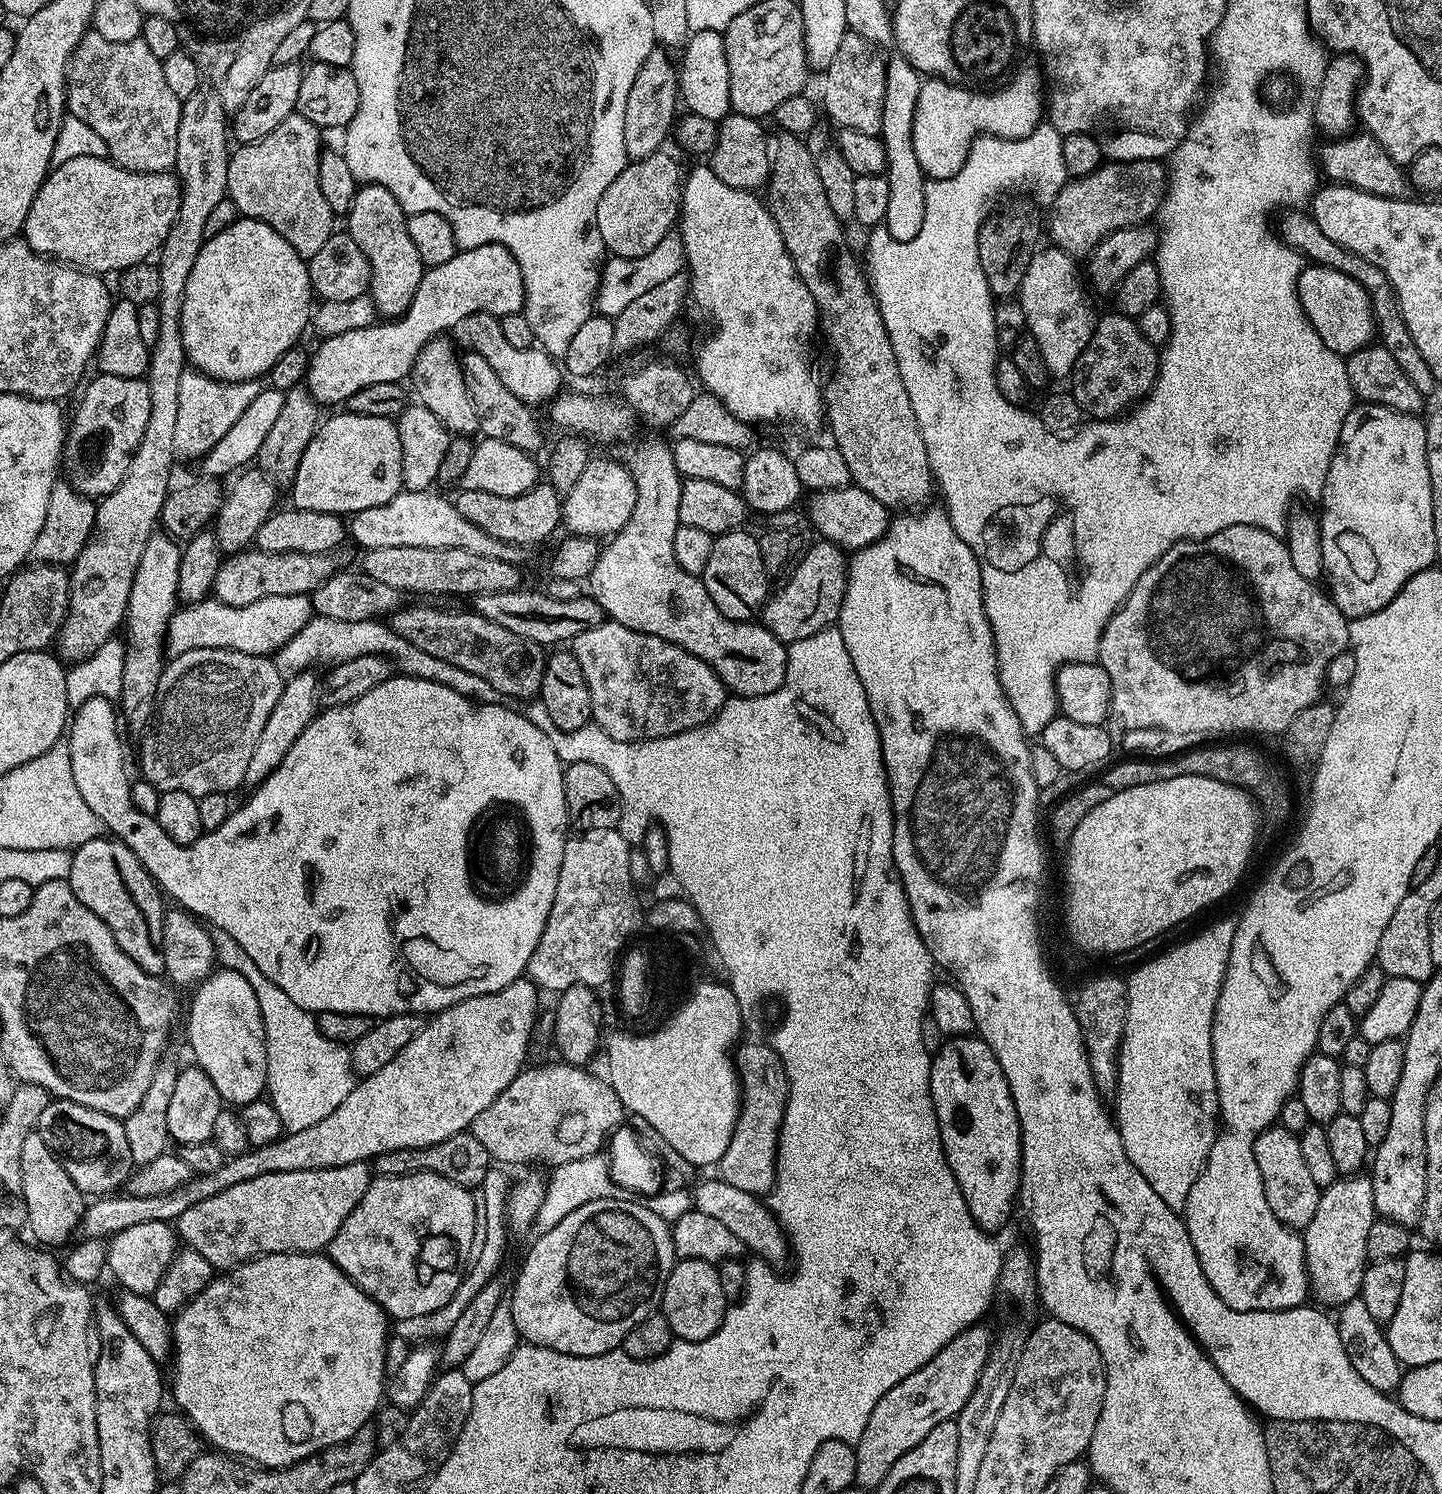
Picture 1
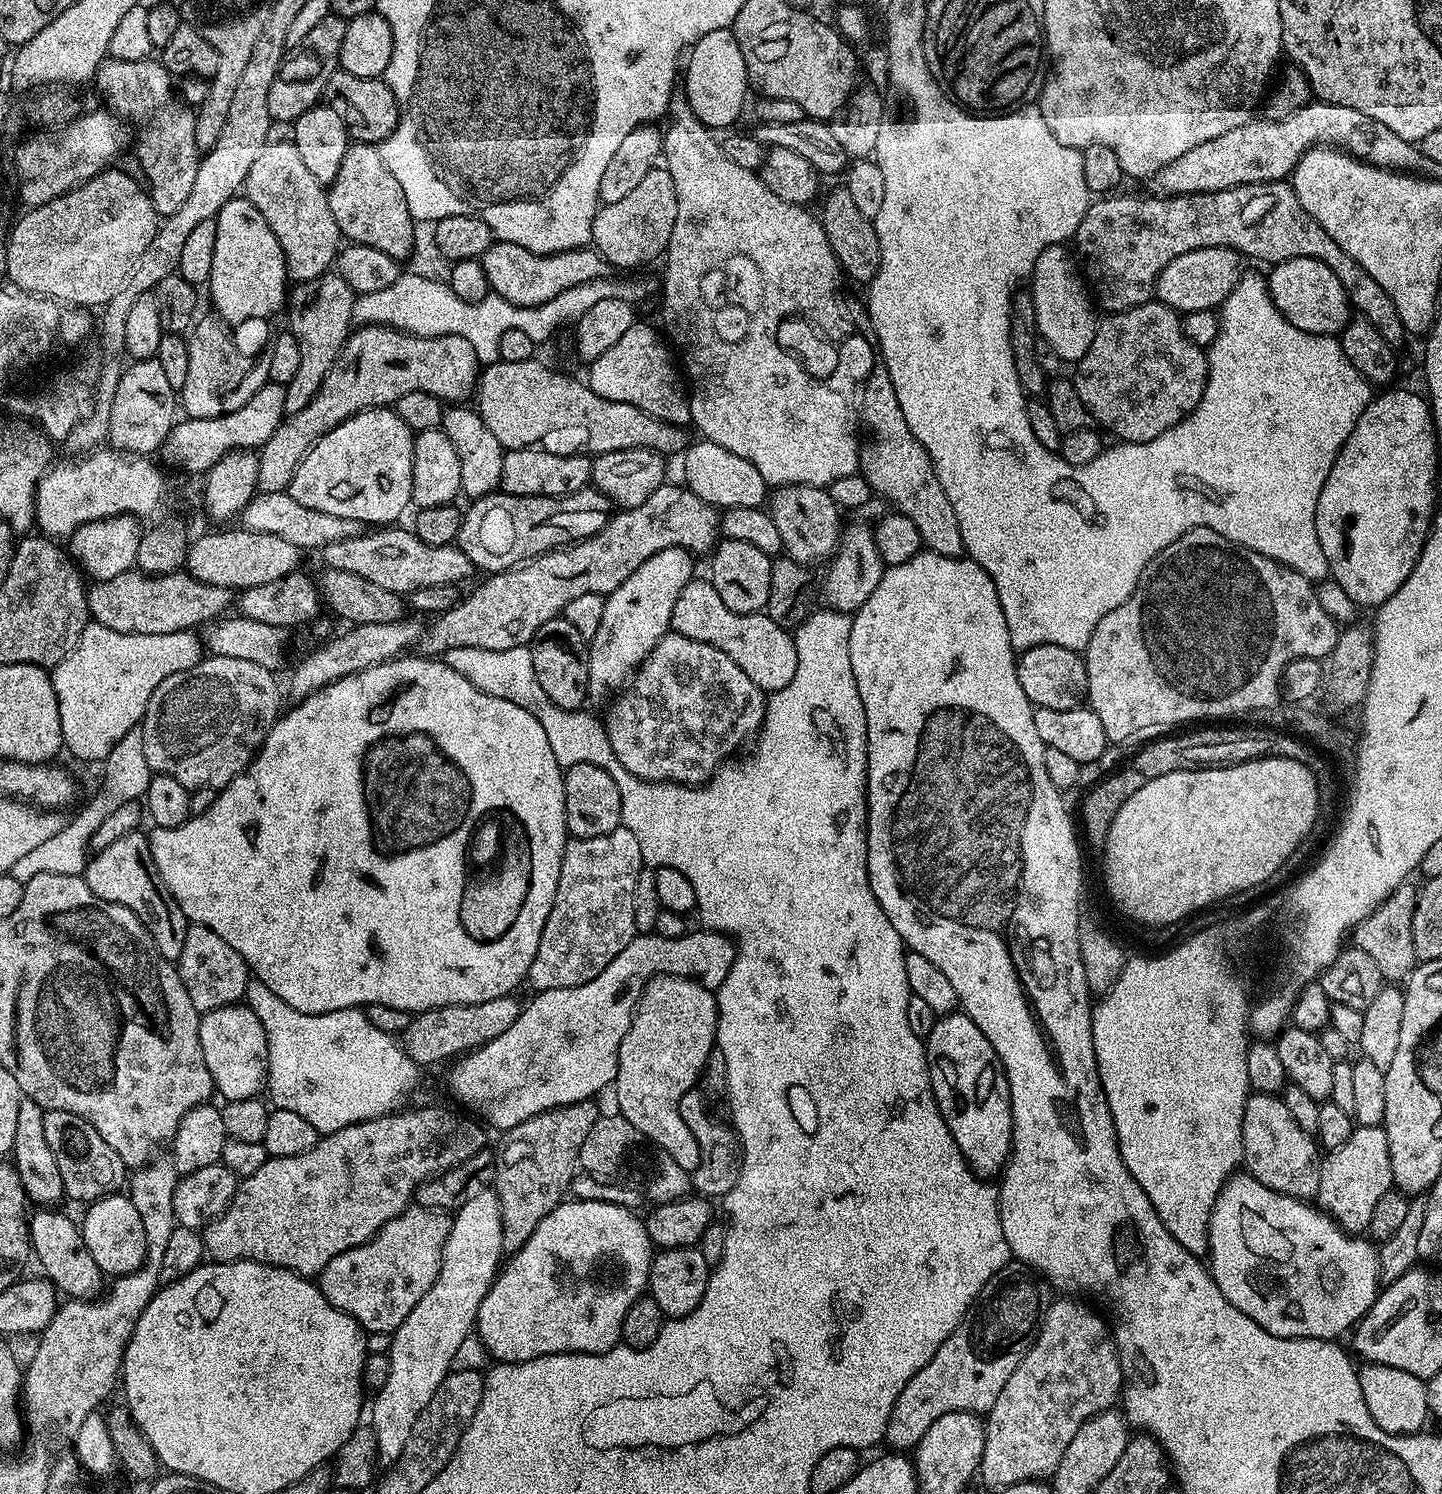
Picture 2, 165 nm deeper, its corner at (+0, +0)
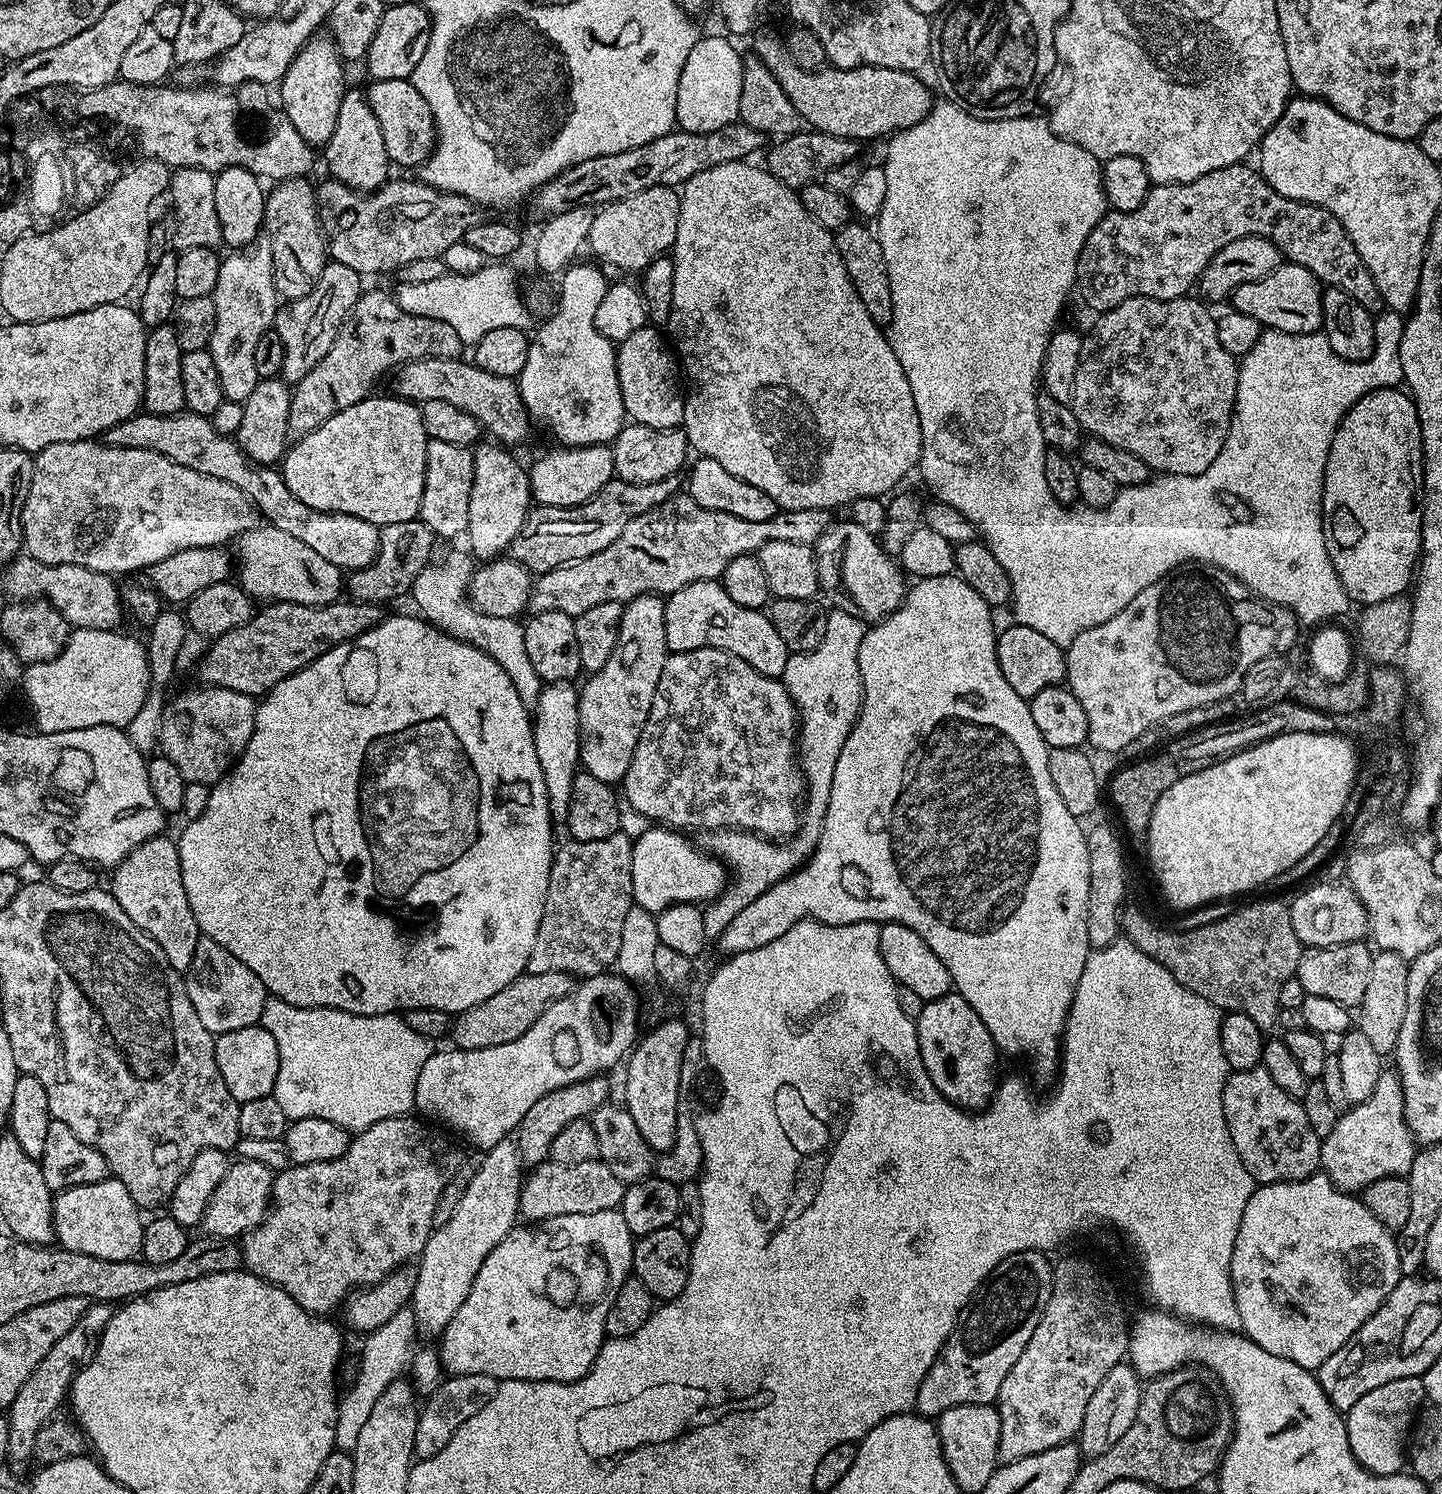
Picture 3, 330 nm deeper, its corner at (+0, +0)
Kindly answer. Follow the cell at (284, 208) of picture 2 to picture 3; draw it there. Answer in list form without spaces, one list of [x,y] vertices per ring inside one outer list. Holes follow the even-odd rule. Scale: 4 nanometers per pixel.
[[[307,179],[282,180],[264,198],[263,231],[270,238],[274,254],[274,282],[285,301],[297,300],[318,282],[326,263],[326,237],[320,227],[320,210],[316,206],[315,187]]]

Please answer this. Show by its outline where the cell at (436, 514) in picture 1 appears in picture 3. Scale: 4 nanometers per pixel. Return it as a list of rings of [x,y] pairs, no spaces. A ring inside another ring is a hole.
[[[75,440],[74,442],[58,442],[46,446],[35,453],[32,461],[32,477],[30,490],[26,494],[26,502],[22,510],[22,530],[24,531],[23,547],[27,555],[33,556],[43,564],[73,564],[86,566],[90,570],[117,574],[116,572],[136,572],[147,570],[154,562],[162,562],[162,558],[170,558],[178,550],[187,548],[218,548],[235,541],[246,530],[257,527],[258,513],[255,504],[248,499],[238,486],[230,486],[230,482],[222,482],[222,478],[210,478],[210,474],[198,474],[198,470],[190,470],[190,466],[182,466],[154,450],[134,450],[119,448],[103,442],[91,440]]]

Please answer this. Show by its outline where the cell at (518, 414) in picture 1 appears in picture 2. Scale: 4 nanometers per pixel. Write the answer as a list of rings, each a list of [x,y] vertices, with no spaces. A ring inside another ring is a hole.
[[[380,324],[357,327],[344,343],[340,357],[326,374],[310,406],[283,419],[270,440],[258,449],[257,489],[261,493],[287,490],[305,454],[334,426],[367,408],[395,405],[398,398],[414,394],[414,390],[434,394],[442,402],[471,401],[481,371],[474,346],[461,336],[409,336]]]

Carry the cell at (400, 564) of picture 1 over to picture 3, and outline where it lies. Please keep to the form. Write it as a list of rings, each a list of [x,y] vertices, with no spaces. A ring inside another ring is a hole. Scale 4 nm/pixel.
[[[187,410],[182,412],[175,412],[173,416],[154,416],[151,414],[137,414],[131,416],[129,420],[123,420],[118,422],[114,426],[110,426],[106,431],[102,433],[103,443],[109,444],[110,446],[118,446],[119,448],[133,448],[134,450],[154,450],[158,454],[162,454],[166,458],[170,458],[174,462],[178,462],[182,466],[190,466],[190,470],[198,470],[198,474],[210,474],[210,478],[222,478],[222,482],[230,482],[230,486],[238,486],[238,490],[242,490],[242,494],[246,494],[248,499],[252,501],[256,506],[256,511],[261,517],[264,516],[271,527],[282,530],[285,534],[291,534],[293,538],[298,538],[301,542],[306,542],[306,546],[311,546],[320,557],[326,558],[326,562],[334,562],[334,566],[338,566],[341,570],[355,570],[358,568],[368,568],[374,562],[374,558],[380,553],[380,528],[377,525],[366,522],[362,518],[354,518],[350,514],[342,514],[341,512],[323,512],[322,510],[314,510],[310,506],[306,506],[306,502],[302,502],[298,498],[294,498],[294,494],[286,486],[283,475],[275,467],[272,466],[261,466],[254,463],[250,457],[247,456],[243,450],[240,449],[239,444],[236,443],[235,439],[231,435],[223,436],[218,429],[212,425],[213,421],[207,416],[199,416],[193,412]]]

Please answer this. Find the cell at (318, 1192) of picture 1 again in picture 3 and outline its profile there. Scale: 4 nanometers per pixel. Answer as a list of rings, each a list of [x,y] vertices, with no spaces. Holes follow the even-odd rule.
[[[412,1114],[386,1118],[382,1122],[374,1122],[374,1126],[355,1133],[349,1139],[346,1154],[342,1154],[333,1160],[326,1162],[310,1162],[309,1164],[292,1164],[283,1168],[281,1172],[275,1173],[272,1181],[272,1198],[268,1213],[264,1215],[264,1220],[257,1228],[252,1228],[244,1233],[242,1237],[242,1264],[247,1271],[252,1272],[258,1278],[286,1290],[298,1306],[302,1306],[313,1316],[327,1317],[328,1312],[332,1312],[341,1307],[348,1299],[349,1292],[355,1292],[361,1288],[367,1288],[377,1284],[382,1278],[386,1278],[390,1273],[397,1271],[408,1259],[419,1257],[423,1252],[426,1242],[431,1238],[436,1220],[436,1207],[440,1204],[440,1195],[444,1192],[444,1184],[452,1180],[452,1175],[460,1168],[460,1152],[448,1140],[443,1140],[432,1128],[427,1128],[423,1119]]]

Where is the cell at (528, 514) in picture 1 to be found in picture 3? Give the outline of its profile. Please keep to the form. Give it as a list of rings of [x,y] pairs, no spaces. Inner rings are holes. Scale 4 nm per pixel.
[[[679,475],[667,476],[664,480],[649,484],[635,484],[614,478],[584,504],[569,508],[533,507],[522,530],[514,538],[510,549],[511,559],[529,572],[539,574],[590,558],[598,554],[598,550],[606,550],[606,546],[610,546],[610,542],[614,542],[618,534],[622,534],[622,530],[634,522],[634,518],[662,506],[671,496],[677,495],[681,488]]]

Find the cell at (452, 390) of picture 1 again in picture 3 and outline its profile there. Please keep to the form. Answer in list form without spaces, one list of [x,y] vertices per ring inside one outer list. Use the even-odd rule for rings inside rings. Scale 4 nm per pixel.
[[[496,442],[475,445],[474,482],[470,490],[470,518],[466,540],[472,543],[470,552],[477,561],[491,562],[509,551],[514,538],[522,530],[533,507],[532,487],[528,481],[528,468],[511,456],[507,447]]]

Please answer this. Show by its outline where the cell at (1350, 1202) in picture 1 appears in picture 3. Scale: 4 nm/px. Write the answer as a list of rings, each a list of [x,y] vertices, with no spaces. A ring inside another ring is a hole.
[[[1392,1070],[1381,1071],[1378,1083],[1374,1086],[1374,1094],[1366,1098],[1361,1104],[1353,1104],[1347,1110],[1341,1111],[1338,1122],[1330,1134],[1326,1134],[1320,1142],[1320,1168],[1323,1175],[1330,1178],[1330,1182],[1338,1190],[1349,1194],[1363,1193],[1370,1182],[1378,1182],[1378,1178],[1387,1176],[1407,1177],[1412,1169],[1418,1145],[1412,1138],[1412,1131],[1404,1117],[1404,1099],[1399,1075]]]

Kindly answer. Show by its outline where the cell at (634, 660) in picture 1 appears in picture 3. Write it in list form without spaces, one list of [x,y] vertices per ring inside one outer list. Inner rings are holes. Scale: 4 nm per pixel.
[[[699,648],[698,650],[686,650],[685,652],[674,652],[669,654],[666,658],[666,662],[662,666],[662,678],[658,678],[658,690],[654,690],[654,702],[650,706],[650,714],[646,718],[646,726],[642,726],[642,734],[638,738],[638,746],[634,750],[634,758],[630,762],[630,770],[626,770],[626,774],[622,781],[622,796],[623,799],[630,802],[630,806],[634,806],[634,810],[638,810],[638,814],[647,817],[650,822],[655,822],[660,826],[667,826],[673,830],[688,830],[684,828],[704,828],[703,830],[739,830],[742,832],[755,832],[757,836],[762,836],[765,840],[774,840],[777,842],[783,842],[795,836],[796,831],[800,829],[800,821],[802,819],[802,801],[806,796],[804,770],[800,767],[800,757],[798,755],[798,713],[796,711],[796,703],[790,698],[790,694],[786,691],[783,683],[781,683],[777,677],[767,676],[758,670],[754,670],[754,666],[742,662],[742,658],[738,658],[726,650],[718,650],[717,648]]]

